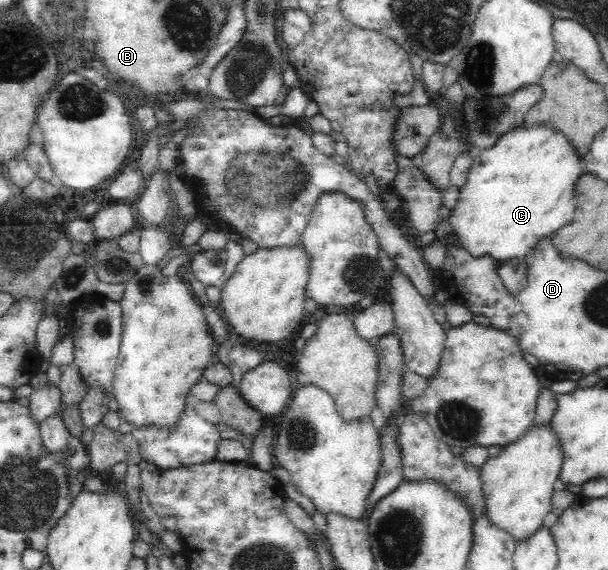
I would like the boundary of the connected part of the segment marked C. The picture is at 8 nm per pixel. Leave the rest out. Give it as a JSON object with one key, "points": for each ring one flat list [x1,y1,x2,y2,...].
{"points":[[542,124,542,126,532,126,528,128,523,125,520,128,514,128,510,132,503,134,492,146,488,148,483,148,477,151,475,154,476,158,473,160,472,167,470,167,469,174,467,176,466,182,459,188,459,197,454,208,449,212,449,223,451,224,453,231,450,234,451,244,455,244,460,248,463,248,469,252,474,258,480,258,480,256,488,256,492,260,492,268,496,272,497,276,500,278,506,291,509,295,516,296,527,283,527,261,525,258,527,254,534,246,538,244,538,240,544,238,544,236,551,236,552,232,556,232,560,226,568,224,574,216,574,188,575,184,582,174,584,174,582,158,578,157,576,150,568,142,568,139,547,124]]}

